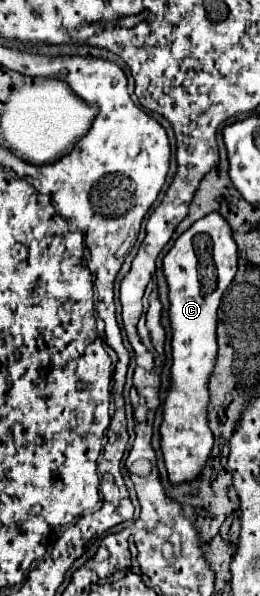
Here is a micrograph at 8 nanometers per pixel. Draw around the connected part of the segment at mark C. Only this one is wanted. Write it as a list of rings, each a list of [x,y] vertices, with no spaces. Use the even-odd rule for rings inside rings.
[[[208,213],[184,231],[174,247],[164,257],[164,277],[170,299],[170,329],[172,329],[172,369],[170,387],[162,409],[160,449],[164,455],[170,485],[182,485],[200,477],[206,467],[214,435],[208,427],[208,381],[218,359],[216,325],[218,307],[224,291],[232,283],[238,269],[238,251],[232,239],[230,225],[220,213]],[[200,263],[200,279],[198,279]]]

